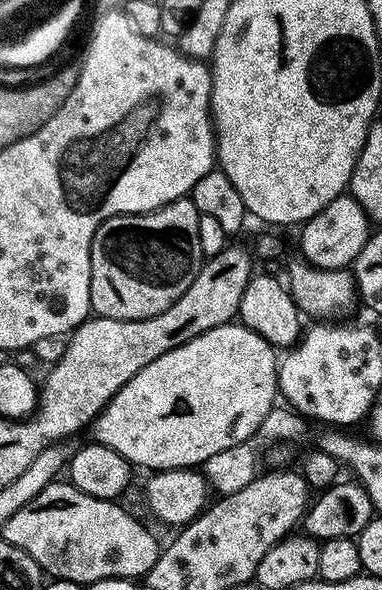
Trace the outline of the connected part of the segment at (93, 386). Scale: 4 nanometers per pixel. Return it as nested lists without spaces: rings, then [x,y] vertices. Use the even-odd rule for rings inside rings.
[[[229,244],[220,254],[208,257],[202,270],[198,272],[193,285],[185,290],[169,309],[153,318],[139,320],[121,320],[91,316],[74,329],[68,337],[68,342],[61,358],[56,362],[45,380],[41,382],[39,404],[27,418],[27,456],[37,458],[38,454],[53,443],[66,441],[67,437],[81,431],[86,425],[92,425],[112,397],[119,392],[121,386],[129,382],[149,363],[156,361],[162,354],[176,349],[193,338],[215,329],[219,325],[230,323],[239,313],[240,302],[248,286],[254,270],[252,251],[245,245]]]

